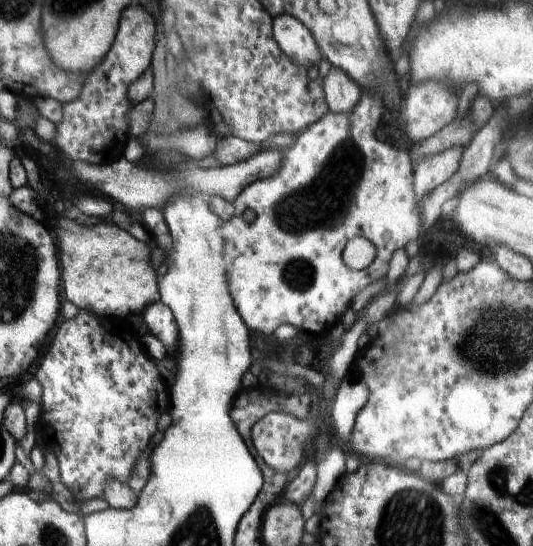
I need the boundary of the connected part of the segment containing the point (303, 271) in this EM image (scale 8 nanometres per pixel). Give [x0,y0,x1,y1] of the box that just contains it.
[221,91,419,337]

